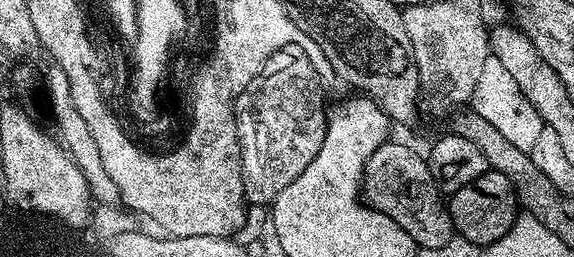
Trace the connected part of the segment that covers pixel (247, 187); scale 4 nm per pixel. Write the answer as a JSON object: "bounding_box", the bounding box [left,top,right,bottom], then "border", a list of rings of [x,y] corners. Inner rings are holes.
{"bounding_box":[234,44,329,207],"border":[[[290,44],[274,52],[267,59],[267,65],[257,74],[257,78],[253,78],[253,82],[249,82],[249,86],[245,86],[245,90],[241,90],[241,94],[235,99],[234,124],[237,126],[239,153],[241,154],[242,190],[244,199],[250,205],[254,207],[255,205],[269,206],[275,200],[277,194],[281,194],[281,191],[285,190],[285,187],[289,186],[290,182],[293,182],[317,156],[317,151],[321,148],[321,143],[325,138],[329,115],[328,105],[323,105],[323,88],[319,83],[321,83],[321,77],[319,71],[313,66],[313,62],[302,50],[297,50],[294,44]]]}

